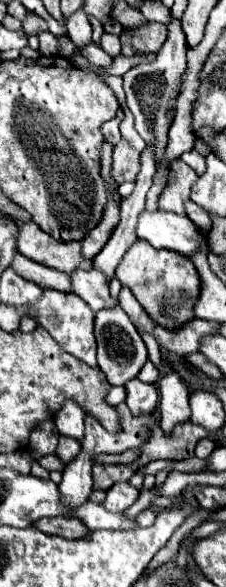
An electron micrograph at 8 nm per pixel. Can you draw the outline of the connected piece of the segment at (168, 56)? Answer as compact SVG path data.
M173 18L173 22L169 24L169 36L167 42L163 44L163 48L159 50L157 58L153 62L143 62L137 64L135 68L131 68L129 72L123 74L123 90L125 90L125 104L127 108L133 112L135 116L135 130L139 132L139 136L145 140L147 146L155 148L155 164L157 170L163 166L165 162L165 148L167 148L167 130L169 130L169 122L171 122L171 100L177 96L177 86L181 84L181 74L187 68L187 60L185 60L185 36L181 32L181 22Z

